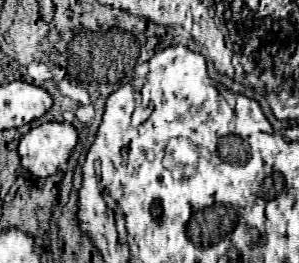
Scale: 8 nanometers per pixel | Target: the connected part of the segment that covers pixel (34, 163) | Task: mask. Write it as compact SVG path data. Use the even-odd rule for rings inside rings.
M45 122L23 136L19 144L21 164L33 176L53 176L67 164L77 142L79 134L73 124Z

